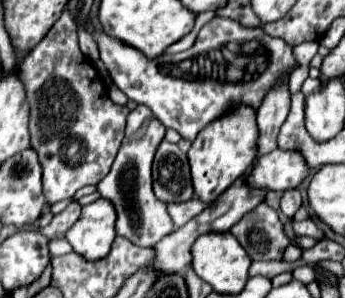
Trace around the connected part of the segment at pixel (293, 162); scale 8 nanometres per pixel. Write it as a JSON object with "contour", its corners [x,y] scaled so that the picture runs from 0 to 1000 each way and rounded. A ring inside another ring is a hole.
{"contour":[[[794,500],[788,513],[754,527],[719,581],[719,614],[730,628],[765,628],[794,641],[829,641],[864,628],[899,587],[881,520],[858,507]]]}

